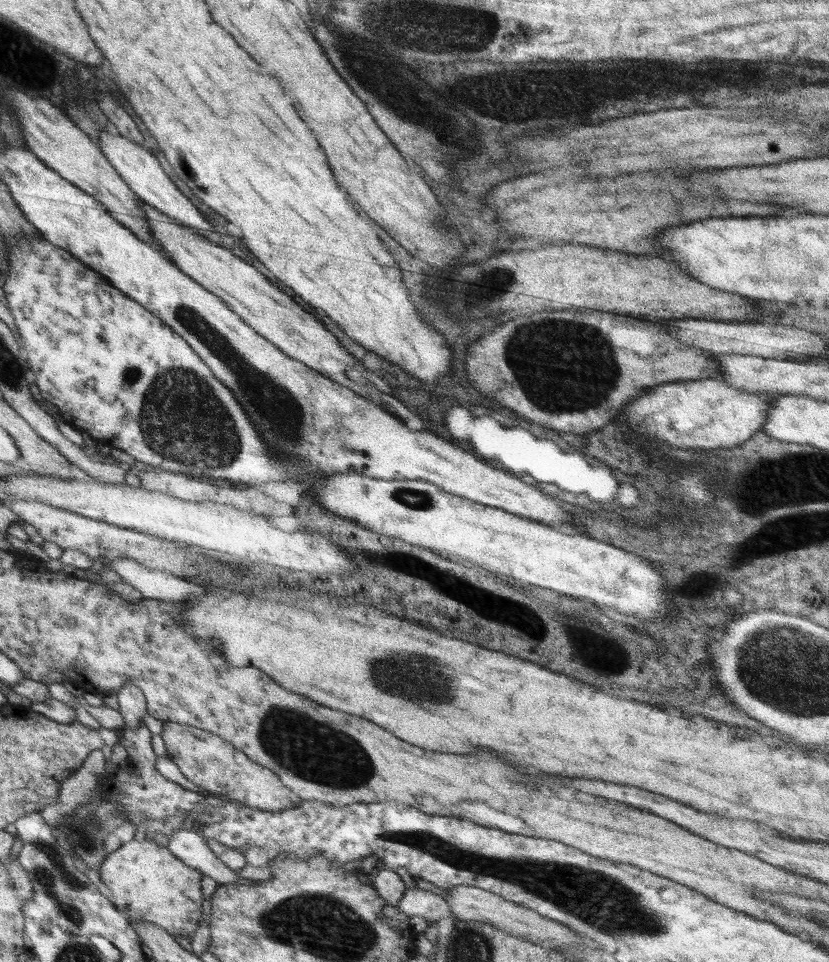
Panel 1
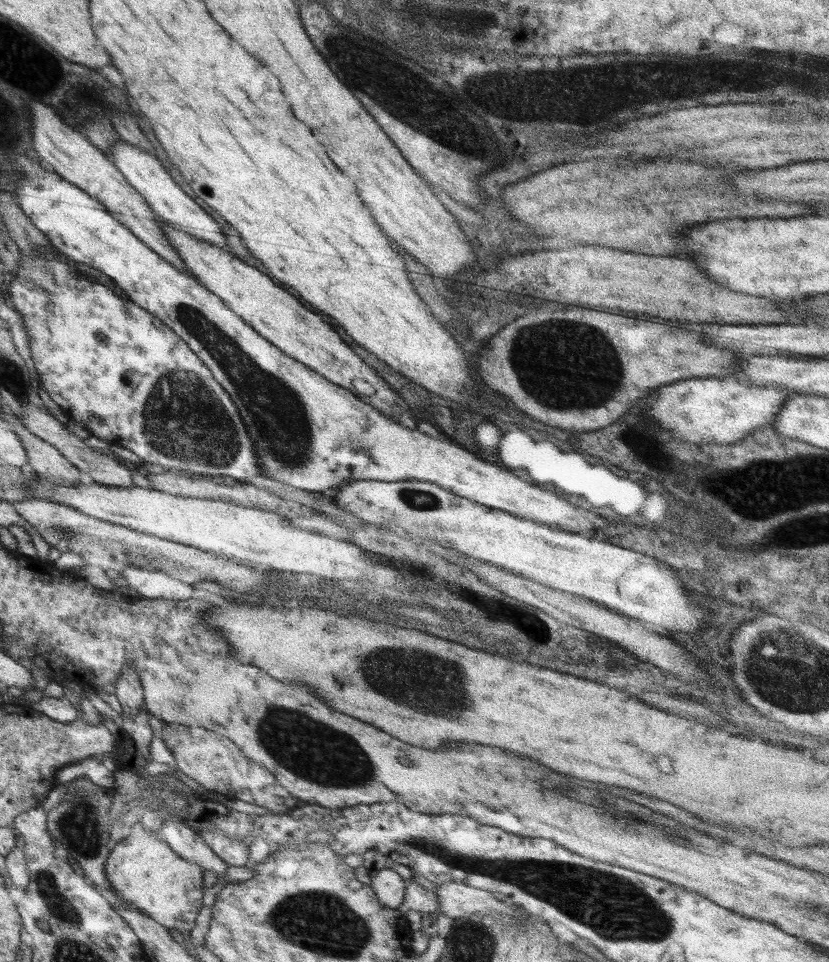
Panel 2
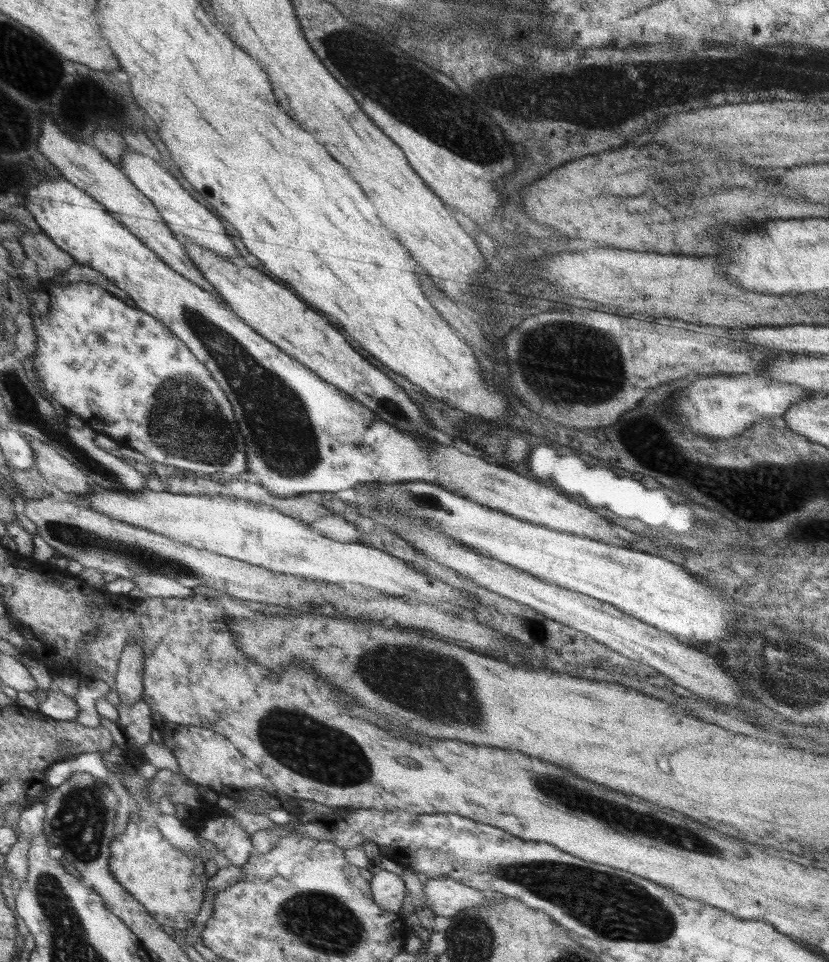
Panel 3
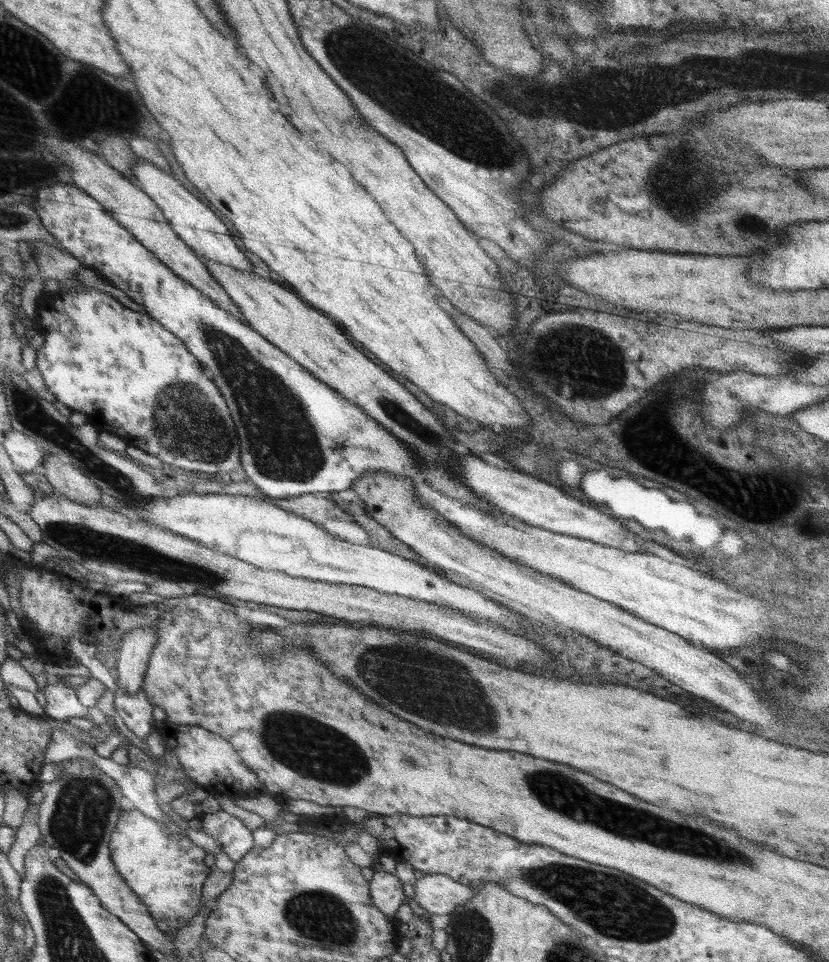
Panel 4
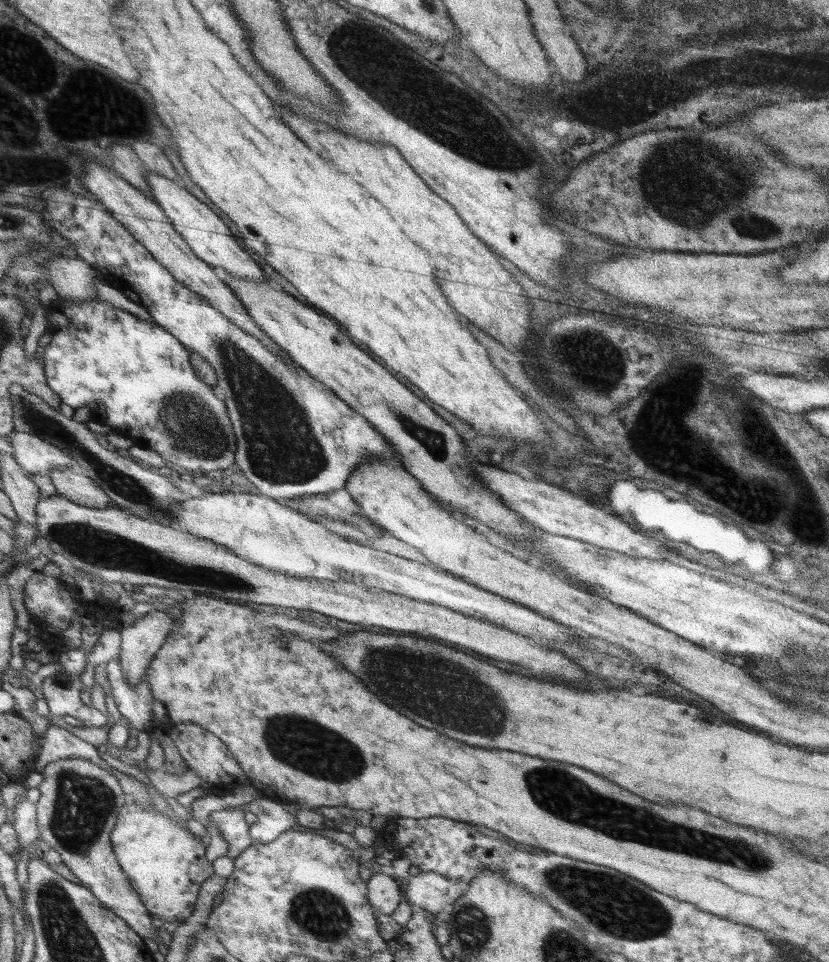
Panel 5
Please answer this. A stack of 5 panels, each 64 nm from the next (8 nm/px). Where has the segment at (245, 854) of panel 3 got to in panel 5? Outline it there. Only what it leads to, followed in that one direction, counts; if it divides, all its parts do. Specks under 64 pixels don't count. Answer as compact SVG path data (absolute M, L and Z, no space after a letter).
M245 806L219 810L213 812L209 819L220 830L222 838L228 842L226 856L236 861L236 858L249 846L252 846L253 838L249 833L249 825L245 821L244 813L248 811Z

